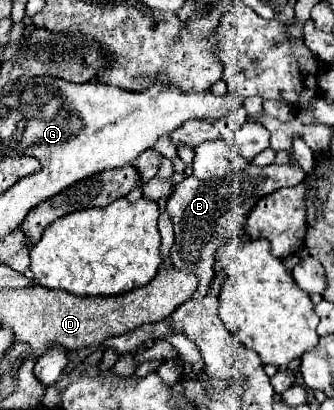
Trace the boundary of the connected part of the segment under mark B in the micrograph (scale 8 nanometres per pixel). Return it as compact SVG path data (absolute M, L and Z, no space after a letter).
M289 162L285 166L269 164L265 168L249 164L243 174L233 174L225 180L199 180L195 176L185 178L173 190L173 196L167 200L167 212L171 214L175 228L175 244L171 248L171 262L177 270L193 272L199 280L193 298L203 298L209 290L209 282L213 280L213 262L215 252L223 246L231 236L241 232L247 212L255 206L259 198L279 190L283 186L297 186L305 178L303 168L297 162Z

